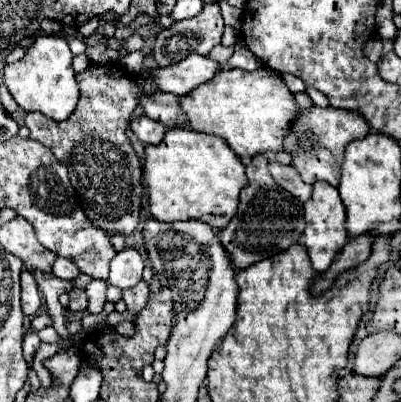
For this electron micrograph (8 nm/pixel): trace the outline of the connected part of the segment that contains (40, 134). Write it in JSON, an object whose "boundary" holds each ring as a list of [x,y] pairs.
{"boundary":[[[118,62],[106,66],[90,64],[82,74],[76,74],[80,100],[68,120],[56,122],[40,112],[28,112],[24,116],[30,138],[54,152],[56,160],[68,168],[72,186],[82,186],[86,216],[94,220],[110,220],[112,236],[134,234],[142,212],[142,166],[126,134],[126,124],[138,106],[136,96],[140,92],[132,78],[134,76],[120,68]]]}

